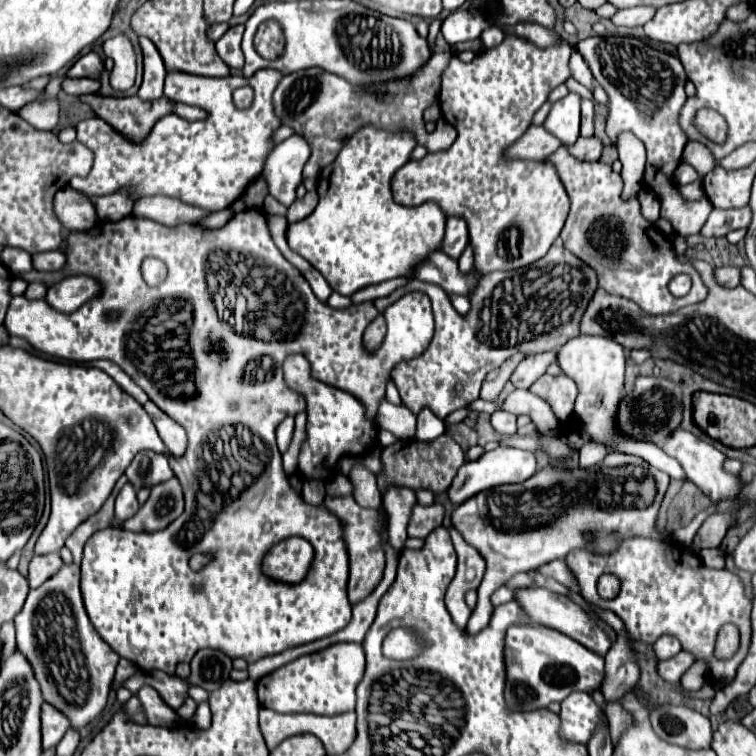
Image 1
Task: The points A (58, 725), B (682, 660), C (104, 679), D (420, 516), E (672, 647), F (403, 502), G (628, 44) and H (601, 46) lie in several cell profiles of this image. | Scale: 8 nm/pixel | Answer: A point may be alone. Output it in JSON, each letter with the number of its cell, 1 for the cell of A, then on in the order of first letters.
{"A":1,"B":2,"C":3,"D":4,"E":5,"F":6,"G":7,"H":7}

